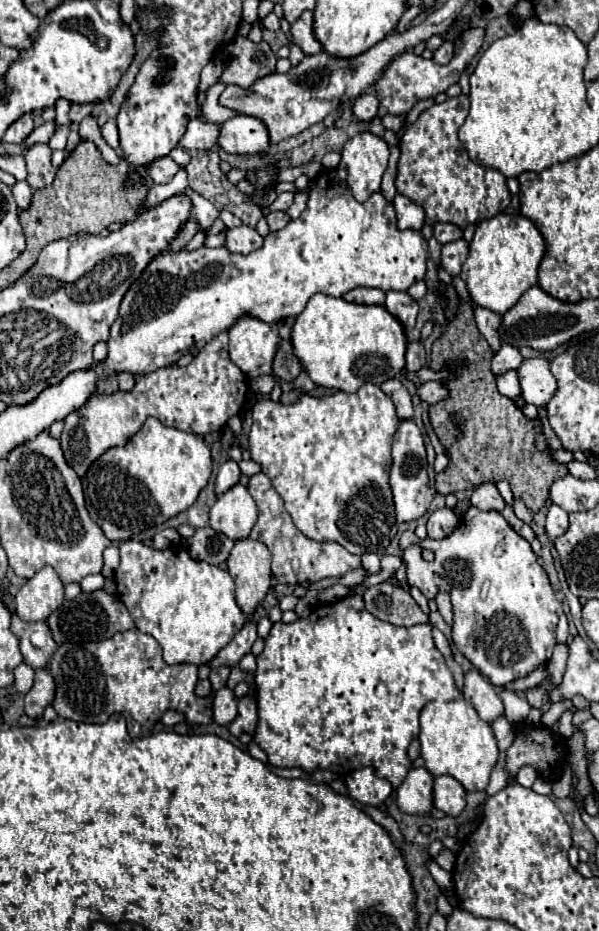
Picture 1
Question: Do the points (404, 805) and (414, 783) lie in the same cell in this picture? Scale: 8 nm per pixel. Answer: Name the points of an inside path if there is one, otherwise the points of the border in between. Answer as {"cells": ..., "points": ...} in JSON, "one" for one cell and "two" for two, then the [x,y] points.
{"cells":"one","points":[[411,794]]}

